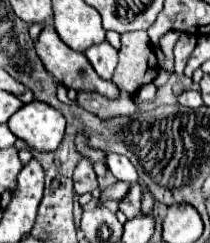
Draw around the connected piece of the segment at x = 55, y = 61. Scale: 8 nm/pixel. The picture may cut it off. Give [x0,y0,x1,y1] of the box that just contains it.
[36,23,118,97]

